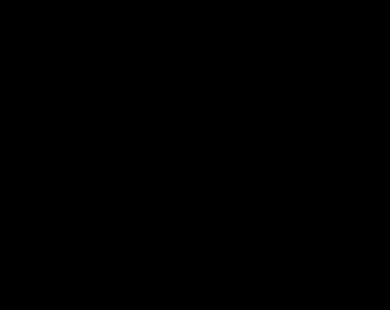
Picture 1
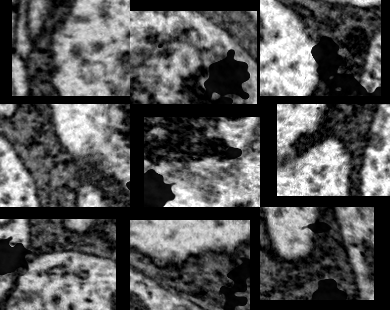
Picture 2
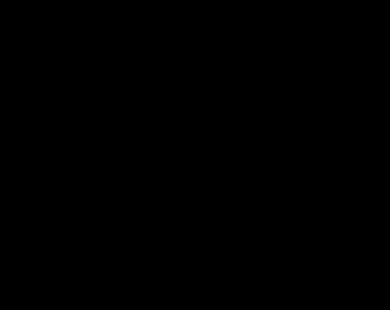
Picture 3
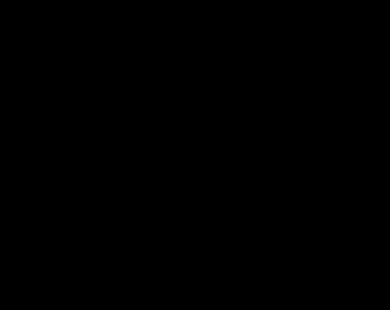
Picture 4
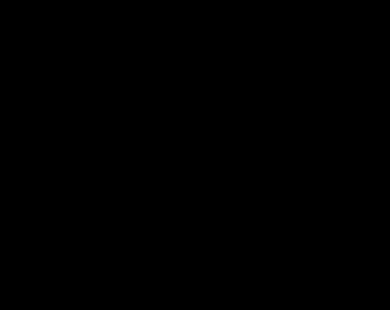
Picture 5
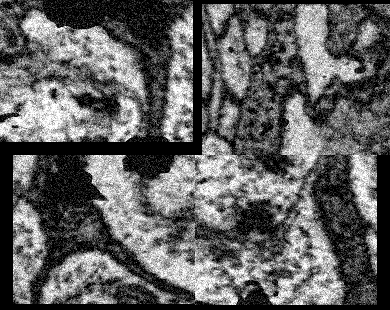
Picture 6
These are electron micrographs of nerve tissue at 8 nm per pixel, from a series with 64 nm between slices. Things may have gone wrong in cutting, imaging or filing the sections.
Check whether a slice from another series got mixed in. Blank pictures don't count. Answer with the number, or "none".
none

